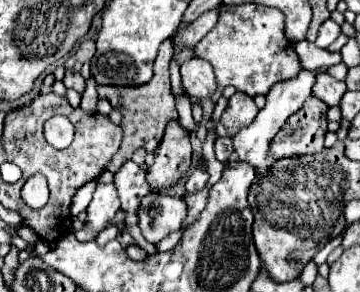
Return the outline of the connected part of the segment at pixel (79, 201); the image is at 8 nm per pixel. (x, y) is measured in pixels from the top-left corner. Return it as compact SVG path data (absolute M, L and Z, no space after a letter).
M89 181L89 183L85 183L83 187L79 187L79 191L77 191L75 197L73 197L73 205L71 205L71 215L73 215L73 217L77 217L81 211L87 209L87 205L89 205L89 201L91 201L91 197L93 197L95 185L97 185L97 181Z

